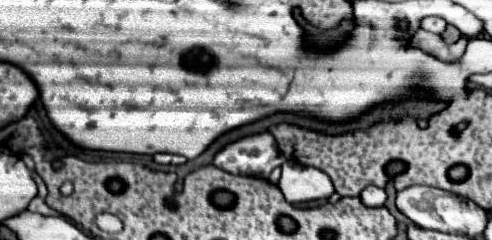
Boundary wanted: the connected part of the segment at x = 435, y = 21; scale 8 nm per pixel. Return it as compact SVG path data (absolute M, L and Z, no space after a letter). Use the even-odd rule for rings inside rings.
M425 17L425 19L421 21L421 27L427 29L427 31L433 31L433 33L443 33L445 25L447 25L447 23L445 23L441 17Z

